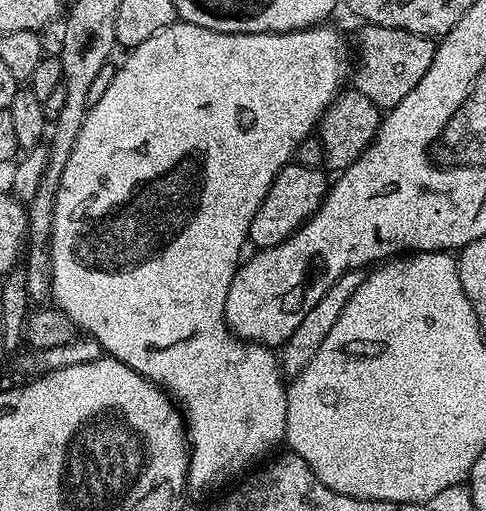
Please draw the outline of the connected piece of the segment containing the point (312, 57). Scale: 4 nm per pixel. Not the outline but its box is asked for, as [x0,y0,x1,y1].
[49,20,350,494]

